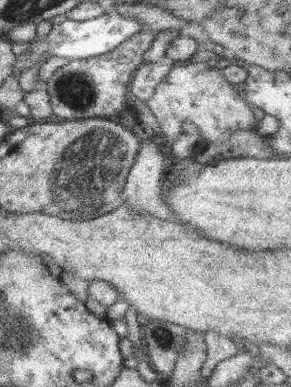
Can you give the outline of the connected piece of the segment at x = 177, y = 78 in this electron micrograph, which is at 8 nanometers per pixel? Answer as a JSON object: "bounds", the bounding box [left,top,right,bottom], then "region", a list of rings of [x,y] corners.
{"bounds":[146,60,257,145],"region":[[[206,60],[202,62],[186,62],[175,63],[175,66],[161,79],[157,84],[153,96],[147,100],[146,105],[157,119],[159,126],[163,132],[163,139],[170,145],[174,143],[183,132],[183,123],[189,120],[191,123],[197,125],[197,129],[205,140],[211,143],[225,144],[229,139],[231,129],[235,127],[241,129],[251,129],[257,124],[257,114],[249,107],[246,99],[239,95],[237,91],[231,87],[229,82],[225,82],[225,78],[221,76],[221,70],[210,66]]]}

